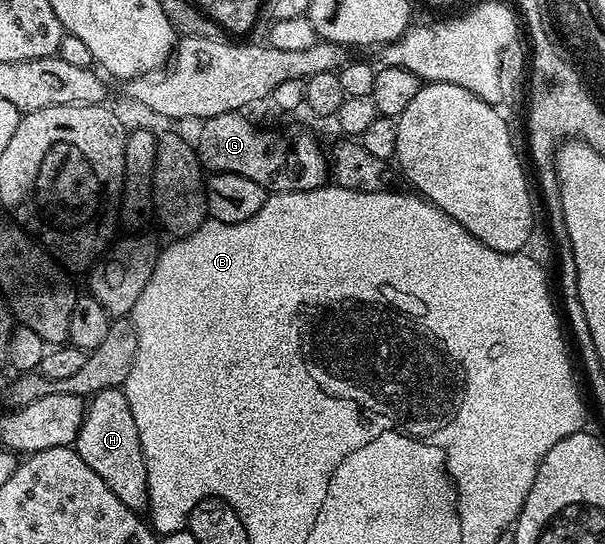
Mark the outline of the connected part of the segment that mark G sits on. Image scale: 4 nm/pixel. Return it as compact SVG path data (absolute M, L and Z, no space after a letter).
M240 112L224 113L214 117L206 117L200 122L201 130L197 133L195 148L197 160L210 174L234 173L243 175L266 191L290 193L291 191L311 191L326 184L331 177L331 161L324 149L309 133L293 133L288 137L285 133L276 133L273 129L256 129Z

